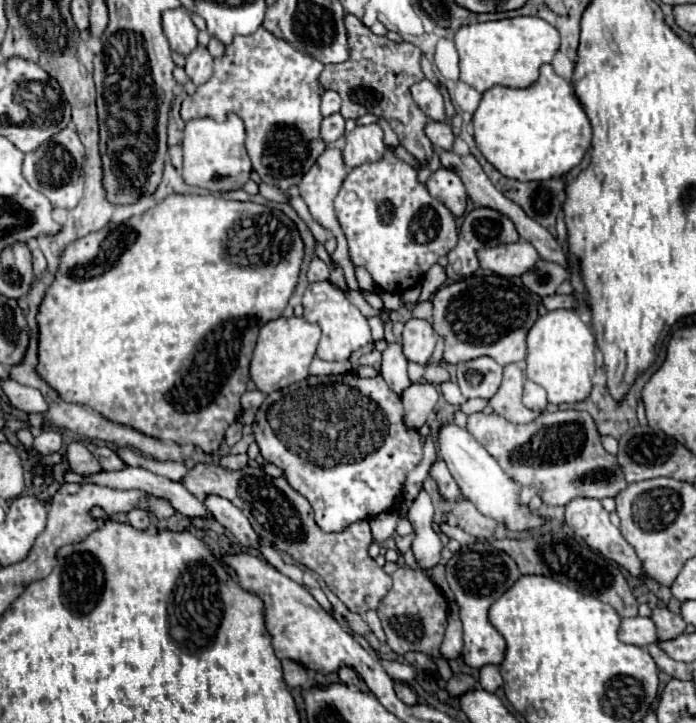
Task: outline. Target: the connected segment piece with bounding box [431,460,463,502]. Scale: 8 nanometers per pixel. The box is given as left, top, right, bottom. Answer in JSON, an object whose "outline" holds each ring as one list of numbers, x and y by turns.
{"outline":[[437,460,431,468,431,474,435,476,435,482,437,482,437,488,439,488,439,494,441,494,441,500,445,502,457,502,457,500,463,500,463,494,461,494,461,488,457,486,455,478,451,476,447,464,443,460]]}

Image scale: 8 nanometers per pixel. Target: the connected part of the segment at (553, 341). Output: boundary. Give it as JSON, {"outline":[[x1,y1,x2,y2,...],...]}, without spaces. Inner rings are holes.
{"outline":[[573,310,547,312,527,332,525,362,525,376,547,390,551,404,581,402,591,392,591,376,595,374,595,336]]}

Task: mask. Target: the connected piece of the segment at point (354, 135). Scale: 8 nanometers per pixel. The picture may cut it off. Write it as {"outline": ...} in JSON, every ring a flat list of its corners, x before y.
{"outline":[[377,124,357,126,347,134,347,144,343,148,343,160,349,168,361,166,365,162,377,162,383,158,387,146,383,142,383,130]]}

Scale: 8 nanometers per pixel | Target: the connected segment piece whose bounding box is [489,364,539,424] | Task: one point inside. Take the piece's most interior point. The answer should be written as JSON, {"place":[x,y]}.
{"place":[507,402]}

